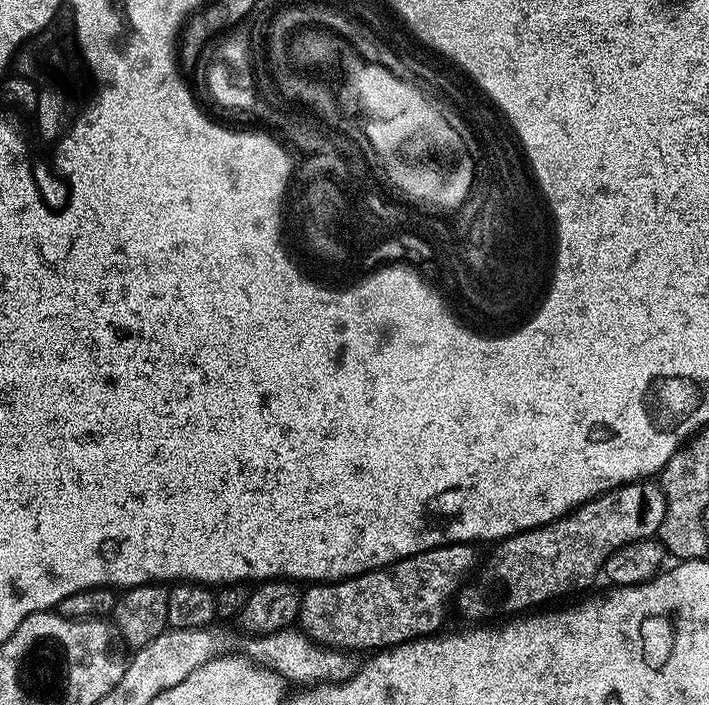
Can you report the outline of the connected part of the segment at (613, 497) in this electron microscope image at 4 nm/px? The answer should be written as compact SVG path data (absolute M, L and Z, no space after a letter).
M655 479L633 480L592 500L579 504L573 512L559 516L554 522L540 528L531 528L508 536L495 545L496 557L492 568L496 571L496 608L500 612L524 612L536 608L547 600L566 596L570 592L580 592L588 588L601 575L604 563L619 547L639 540L651 540L659 533L662 518L666 514L664 489Z

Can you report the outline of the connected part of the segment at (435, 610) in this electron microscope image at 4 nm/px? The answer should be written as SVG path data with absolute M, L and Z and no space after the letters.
M475 543L470 544L443 544L437 548L431 548L425 552L419 552L413 556L407 556L401 560L395 560L393 564L387 564L384 568L378 568L374 572L363 572L360 576L351 576L349 580L334 580L331 582L316 582L303 589L302 610L298 621L299 631L305 632L312 640L324 645L326 648L339 648L341 650L353 650L352 648L372 648L371 650L387 650L397 644L407 644L409 640L419 640L431 637L439 633L440 627L444 624L444 615L448 608L444 604L451 605L461 591L464 579L476 568Z

